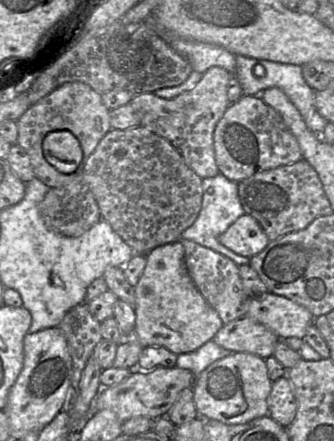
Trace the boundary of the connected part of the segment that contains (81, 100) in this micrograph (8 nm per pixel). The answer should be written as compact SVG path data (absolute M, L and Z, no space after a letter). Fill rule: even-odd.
M68 82L30 106L17 120L18 138L16 144L29 155L35 177L49 188L66 185L80 175L87 159L94 152L100 140L111 130L110 110L103 104L101 95L83 82ZM57 130L70 131L82 147L82 160L74 173L59 172L43 156L43 139L48 133Z

